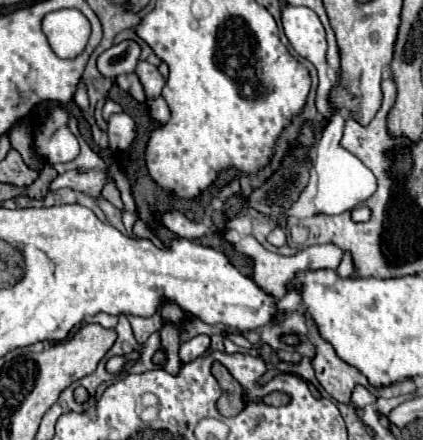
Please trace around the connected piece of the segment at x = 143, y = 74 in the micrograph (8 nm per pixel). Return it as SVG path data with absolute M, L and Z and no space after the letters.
M139 61L135 73L139 75L139 81L145 89L147 97L159 97L163 87L165 87L165 77L159 73L159 69L155 65L151 65L149 61Z

